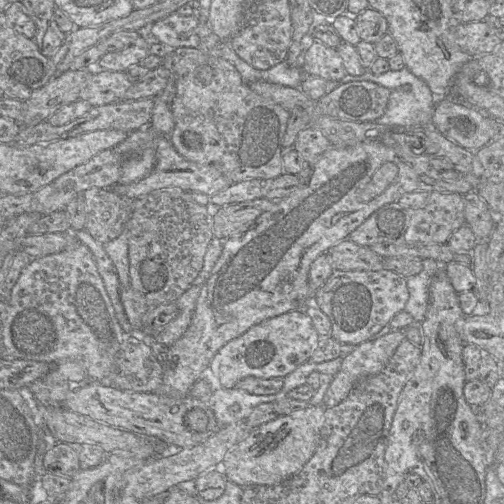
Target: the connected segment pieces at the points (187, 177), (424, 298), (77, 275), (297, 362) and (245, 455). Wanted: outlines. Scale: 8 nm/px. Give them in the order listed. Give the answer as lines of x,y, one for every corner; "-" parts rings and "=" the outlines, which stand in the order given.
160,137
156,141
155,165
151,173
147,177
130,184
118,182
112,186
112,189
119,195
124,195
135,200
150,192
167,187
178,187
184,191
197,191
208,196
213,196
232,184
233,182
214,166
198,164
187,160
174,148
169,137
=
431,258
422,259
422,262
422,271
406,278
409,299
404,311
414,318
415,324
420,324
425,319
429,304
429,286
434,275
442,268
440,263
=
76,242
75,247
72,249
67,249
59,253
32,259
32,261
22,270
17,282
12,288
10,301
4,310
4,317
1,319
1,325
3,355
12,359
47,362
54,365
53,369
45,377
32,382
26,388
26,390
41,406
60,405
65,399
68,391
74,386
83,385
89,382
105,383
108,379
110,379
110,374
113,373
115,369
117,355
119,354
122,345
126,341
127,335
116,318
111,300
107,294
103,280
97,270
94,257
89,248
81,242
=
296,309
266,319
229,341
214,355
208,372
215,380
215,386
227,389
234,388
239,380
247,376
284,378
310,359
320,339
311,318
304,310
=
324,405
309,406
288,415
278,416
252,429
249,435
224,457
226,479
244,488
250,485
276,485
292,477
302,469
316,450
325,409

